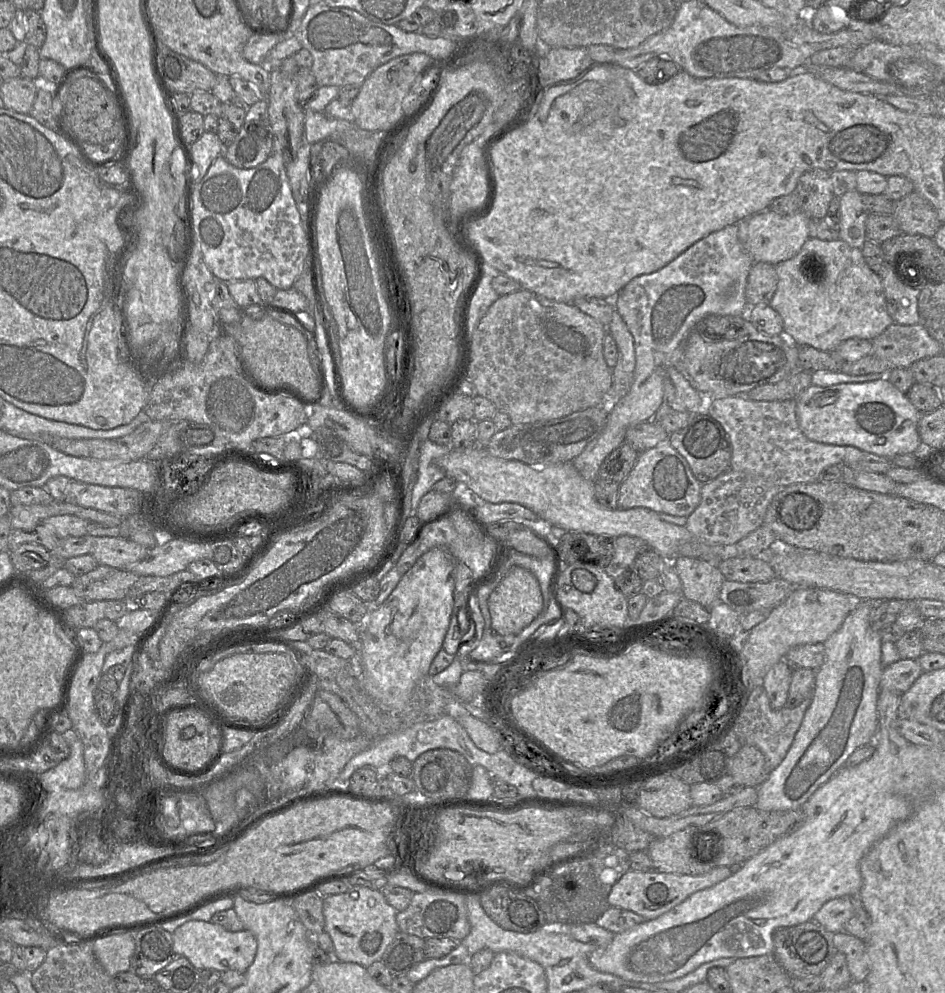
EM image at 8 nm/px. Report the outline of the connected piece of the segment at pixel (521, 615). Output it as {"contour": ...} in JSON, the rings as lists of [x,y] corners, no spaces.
{"contour":[[[523,567],[511,568],[490,594],[488,609],[492,629],[497,634],[507,636],[521,632],[543,609],[543,595],[535,575]]]}

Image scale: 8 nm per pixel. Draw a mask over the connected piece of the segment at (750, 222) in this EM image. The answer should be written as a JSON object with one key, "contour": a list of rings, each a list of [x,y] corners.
{"contour":[[[766,209],[751,215],[738,223],[739,239],[755,262],[776,265],[794,257],[802,248],[809,235],[811,219],[802,211],[794,215],[780,215]]]}

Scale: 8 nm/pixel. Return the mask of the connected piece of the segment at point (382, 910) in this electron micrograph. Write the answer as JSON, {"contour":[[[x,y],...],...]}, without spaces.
{"contour":[[[353,885],[346,892],[323,897],[324,931],[326,931],[335,948],[335,959],[341,962],[352,962],[368,967],[380,961],[387,946],[399,931],[396,915],[398,911],[389,905],[380,890],[365,886]]]}

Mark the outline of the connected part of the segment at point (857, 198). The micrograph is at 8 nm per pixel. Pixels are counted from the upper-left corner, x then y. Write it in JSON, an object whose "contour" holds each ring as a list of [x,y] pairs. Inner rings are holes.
{"contour":[[[855,190],[848,191],[840,197],[840,239],[852,247],[862,248],[867,240],[866,222],[869,213],[866,211],[862,194]]]}

